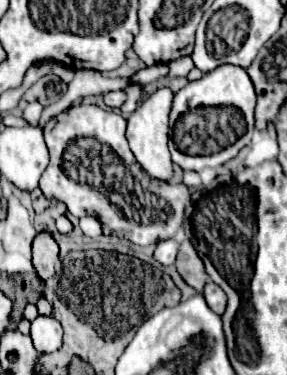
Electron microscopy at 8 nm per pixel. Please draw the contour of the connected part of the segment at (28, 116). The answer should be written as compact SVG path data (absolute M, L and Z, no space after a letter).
M28 103L28 107L22 111L22 119L24 119L30 127L36 127L36 125L38 125L38 119L40 119L40 113L42 113L40 103Z

